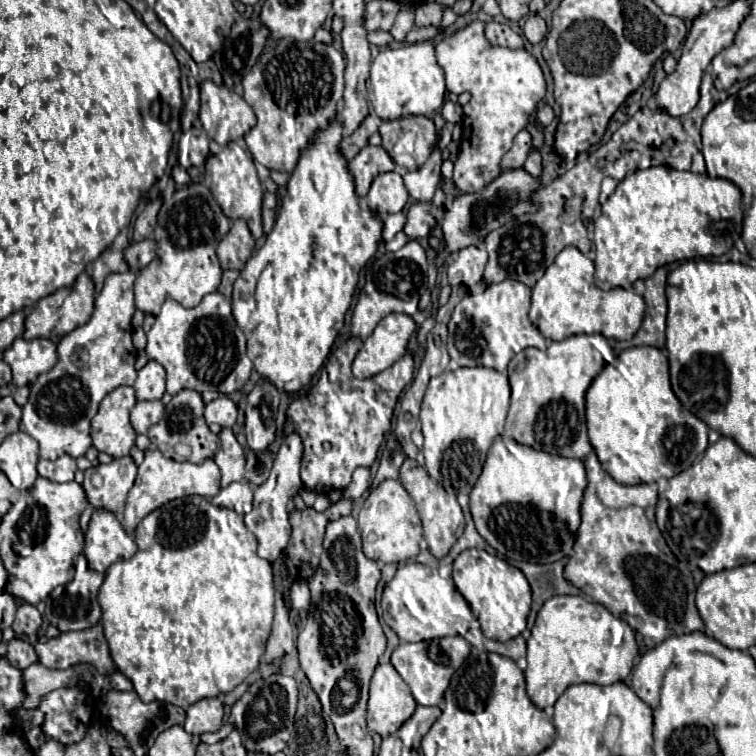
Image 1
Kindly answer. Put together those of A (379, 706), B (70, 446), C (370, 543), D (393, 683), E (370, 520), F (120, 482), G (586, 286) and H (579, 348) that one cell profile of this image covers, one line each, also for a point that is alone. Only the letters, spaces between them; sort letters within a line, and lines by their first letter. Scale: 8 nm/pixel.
A D
B
C E
F
G
H

